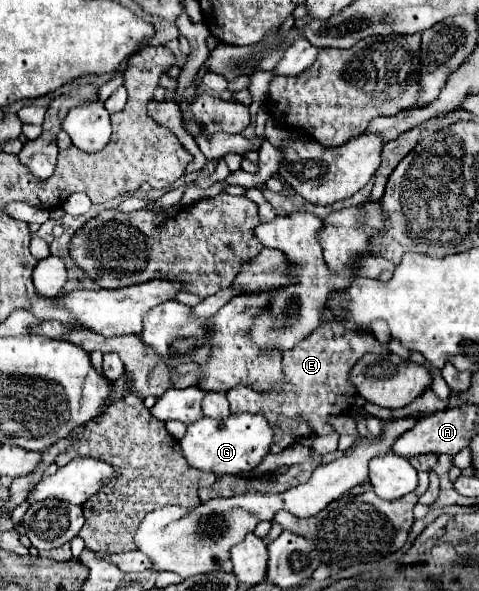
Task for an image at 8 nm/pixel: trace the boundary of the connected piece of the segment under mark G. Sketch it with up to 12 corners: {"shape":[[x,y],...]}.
{"shape":[[263,415],[201,417],[179,443],[191,467],[255,469],[271,451]]}

